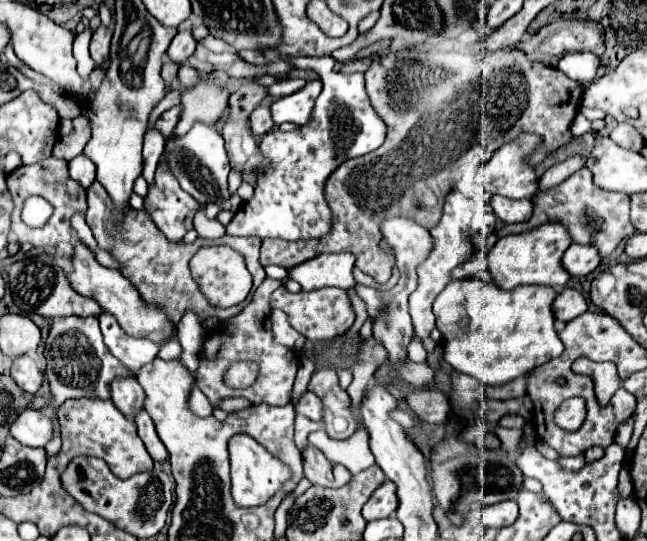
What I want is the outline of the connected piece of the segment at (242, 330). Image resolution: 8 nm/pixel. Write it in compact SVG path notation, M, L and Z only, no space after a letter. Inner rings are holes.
M267 277L257 287L251 303L235 319L229 319L229 329L225 333L215 331L205 339L201 365L197 369L197 385L201 385L201 391L211 399L213 407L217 407L219 399L223 399L223 397L245 397L253 405L259 405L259 403L285 405L289 401L289 393L291 393L291 387L295 381L299 359L293 349L273 343L271 321L269 321L269 317L271 317L269 297L277 287L281 287L281 281ZM237 361L253 361L259 365L259 375L251 387L233 389L233 387L225 385L223 375L229 369L229 365L233 365Z

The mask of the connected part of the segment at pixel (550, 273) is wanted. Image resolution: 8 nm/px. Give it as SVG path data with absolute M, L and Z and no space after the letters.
M553 223L553 225L541 225L527 233L511 233L497 239L493 249L489 249L487 263L489 273L493 277L493 283L503 289L515 289L517 285L547 285L547 287L565 287L569 281L569 273L561 269L561 253L569 247L571 237L565 233L565 227Z

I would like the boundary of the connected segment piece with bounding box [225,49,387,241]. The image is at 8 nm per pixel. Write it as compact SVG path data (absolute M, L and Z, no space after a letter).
M275 49L269 51L243 51L241 57L253 65L267 65L285 61L295 69L317 71L323 91L319 93L311 111L309 123L295 131L283 133L269 131L261 143L261 155L269 161L269 169L257 171L255 195L235 213L233 221L225 227L227 235L253 235L259 239L277 237L285 241L321 239L331 229L331 209L325 201L323 187L327 177L347 159L367 155L379 149L385 141L385 123L373 111L365 93L363 73L341 75L331 69L329 57L279 57Z

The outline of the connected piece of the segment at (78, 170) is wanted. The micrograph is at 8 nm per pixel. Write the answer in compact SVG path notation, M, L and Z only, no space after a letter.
M77 155L75 159L69 161L69 175L87 189L95 181L95 165L85 155Z

